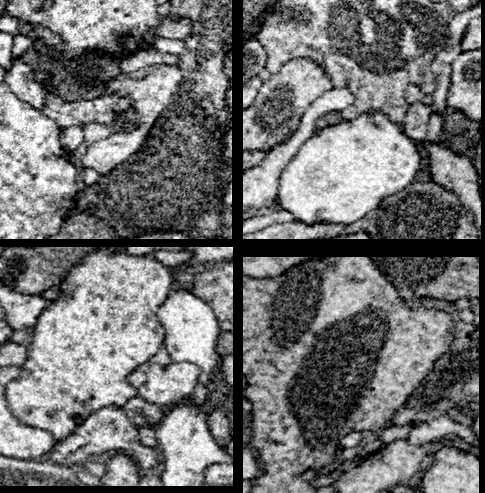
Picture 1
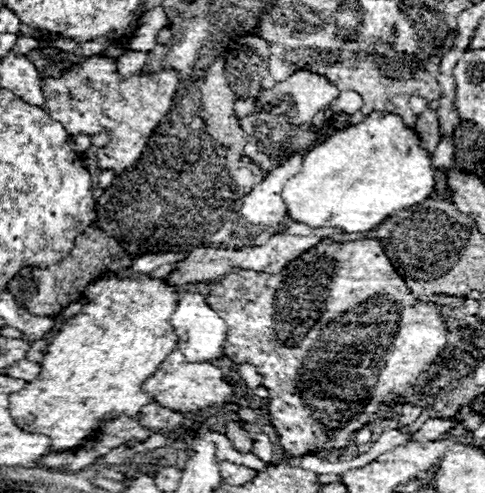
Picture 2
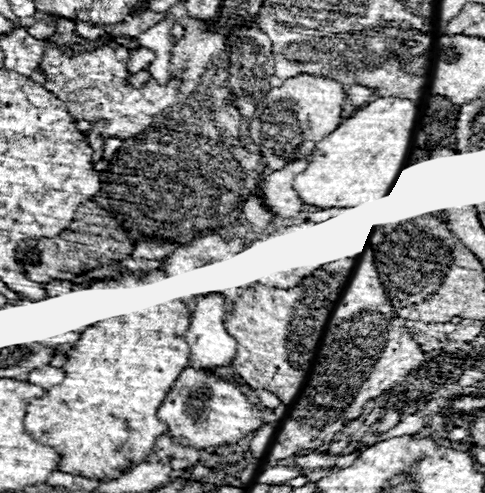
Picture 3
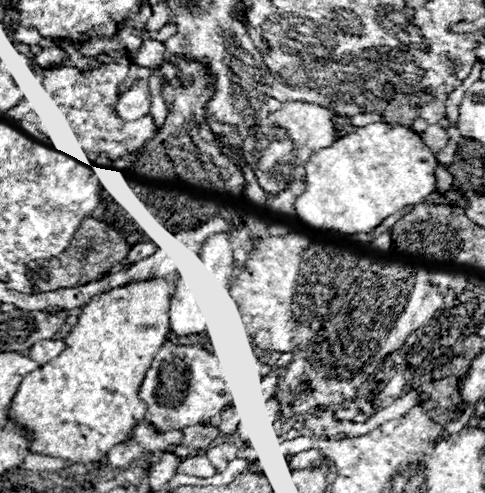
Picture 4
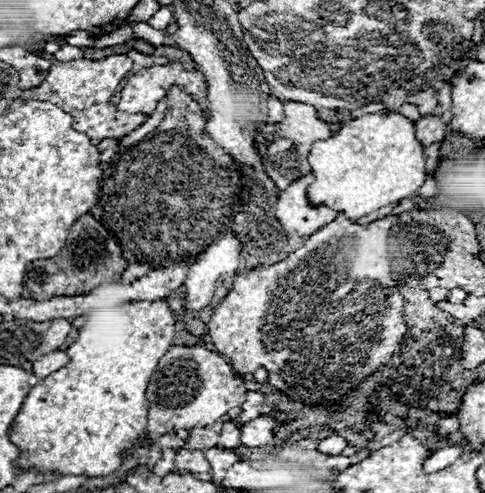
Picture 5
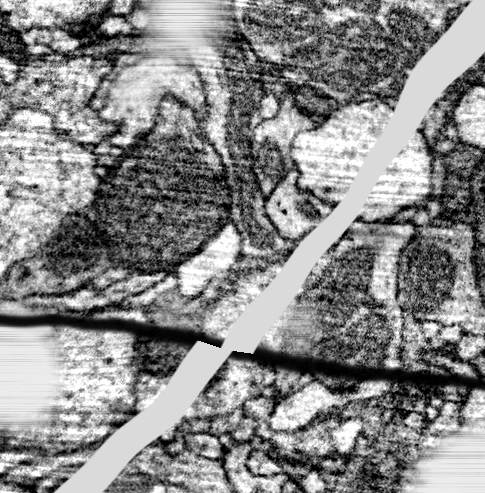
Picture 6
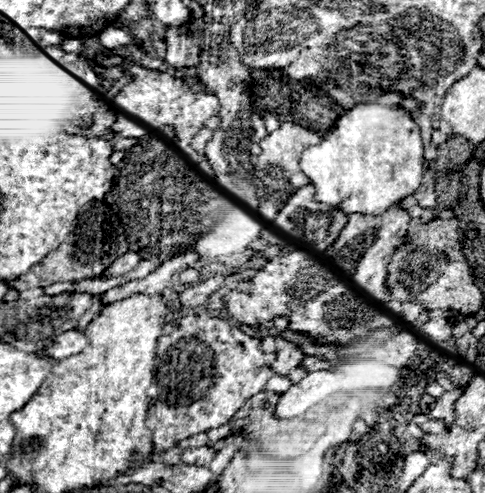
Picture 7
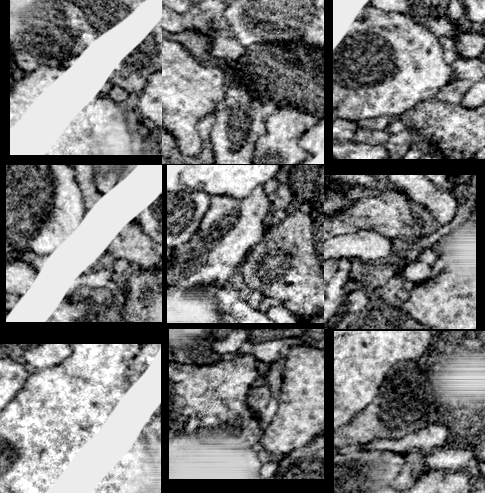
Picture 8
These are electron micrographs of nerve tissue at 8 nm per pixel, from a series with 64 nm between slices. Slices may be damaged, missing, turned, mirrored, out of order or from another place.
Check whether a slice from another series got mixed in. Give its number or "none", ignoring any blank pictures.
none

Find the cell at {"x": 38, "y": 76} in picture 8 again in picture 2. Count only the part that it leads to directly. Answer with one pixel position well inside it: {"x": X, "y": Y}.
{"x": 362, "y": 174}

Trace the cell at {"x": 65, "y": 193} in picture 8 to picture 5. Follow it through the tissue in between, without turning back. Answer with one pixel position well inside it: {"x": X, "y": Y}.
{"x": 200, "y": 286}

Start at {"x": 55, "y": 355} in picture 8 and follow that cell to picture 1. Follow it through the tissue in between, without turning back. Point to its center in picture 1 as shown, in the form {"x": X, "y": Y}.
{"x": 12, "y": 355}

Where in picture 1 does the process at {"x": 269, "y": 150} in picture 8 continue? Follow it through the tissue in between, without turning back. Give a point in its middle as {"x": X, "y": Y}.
{"x": 275, "y": 116}

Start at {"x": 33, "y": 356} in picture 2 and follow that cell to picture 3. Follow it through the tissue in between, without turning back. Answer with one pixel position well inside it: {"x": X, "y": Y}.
{"x": 63, "y": 352}

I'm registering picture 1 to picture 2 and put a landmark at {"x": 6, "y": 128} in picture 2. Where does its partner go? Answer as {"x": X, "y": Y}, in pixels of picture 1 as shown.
{"x": 0, "y": 124}

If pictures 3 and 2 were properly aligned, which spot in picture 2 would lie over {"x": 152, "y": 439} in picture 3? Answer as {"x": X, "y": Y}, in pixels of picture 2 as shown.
{"x": 138, "y": 413}

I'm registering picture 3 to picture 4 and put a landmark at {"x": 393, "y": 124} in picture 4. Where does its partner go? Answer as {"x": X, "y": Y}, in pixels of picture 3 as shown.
{"x": 397, "y": 96}

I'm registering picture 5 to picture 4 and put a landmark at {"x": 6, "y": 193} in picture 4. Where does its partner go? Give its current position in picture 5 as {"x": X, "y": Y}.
{"x": 13, "y": 180}

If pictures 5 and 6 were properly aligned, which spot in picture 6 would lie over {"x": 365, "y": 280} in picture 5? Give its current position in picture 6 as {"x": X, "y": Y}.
{"x": 377, "y": 306}

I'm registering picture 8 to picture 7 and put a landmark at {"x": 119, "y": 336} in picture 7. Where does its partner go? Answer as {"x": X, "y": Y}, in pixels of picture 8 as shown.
{"x": 98, "y": 353}

